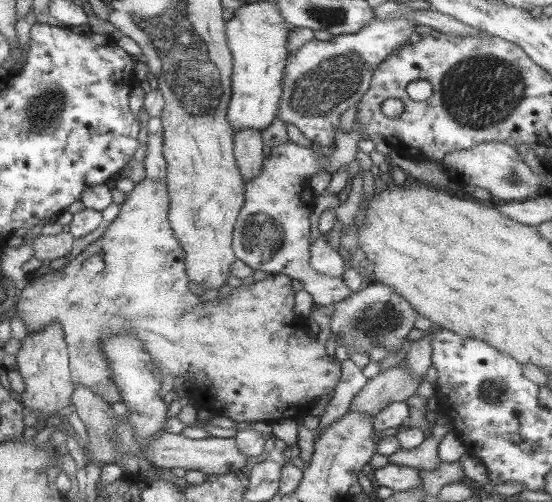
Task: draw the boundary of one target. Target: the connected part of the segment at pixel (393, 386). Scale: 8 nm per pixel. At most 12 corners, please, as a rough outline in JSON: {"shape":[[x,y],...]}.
{"shape":[[406,358],[367,380],[348,412],[375,416],[417,394]]}

